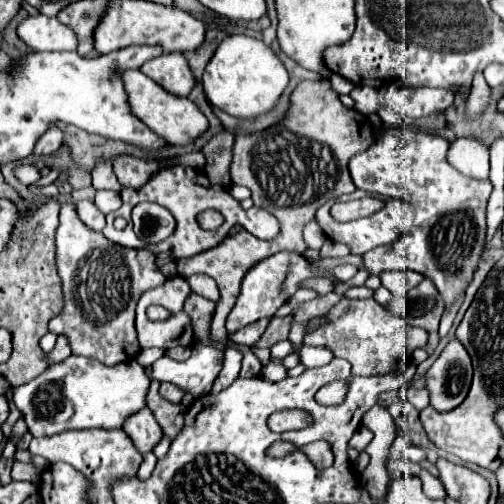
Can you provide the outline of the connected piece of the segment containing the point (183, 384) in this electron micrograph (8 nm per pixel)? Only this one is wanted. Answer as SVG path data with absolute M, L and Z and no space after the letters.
M196 344L192 348L192 356L184 362L176 362L168 356L158 358L150 366L148 376L150 380L176 384L194 398L200 398L212 390L214 378L222 370L222 360L224 352L214 352L212 346Z

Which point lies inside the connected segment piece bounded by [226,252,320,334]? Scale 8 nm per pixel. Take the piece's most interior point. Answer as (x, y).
(271, 282)

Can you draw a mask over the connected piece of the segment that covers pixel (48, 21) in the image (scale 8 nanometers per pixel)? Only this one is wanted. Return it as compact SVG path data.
M44 14L28 16L16 28L20 40L36 52L54 52L54 50L76 50L76 34L60 24L58 18L48 18Z

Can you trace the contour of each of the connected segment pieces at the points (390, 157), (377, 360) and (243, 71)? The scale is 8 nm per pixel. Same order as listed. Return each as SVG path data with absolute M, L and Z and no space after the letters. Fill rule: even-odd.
M384 128L382 138L376 144L372 144L366 152L356 154L356 158L350 160L348 168L356 188L366 190L370 194L400 198L414 208L414 224L410 232L400 236L400 240L388 246L380 246L374 248L372 252L366 252L362 256L362 266L358 270L366 270L368 274L380 274L384 270L420 272L432 278L436 288L442 292L446 306L450 306L456 300L456 296L472 282L474 270L482 256L484 238L486 238L486 204L492 192L492 182L476 180L456 172L456 168L452 168L444 160L444 154L446 154L446 140L440 136L428 134L424 130L412 130L412 128Z
M342 298L328 310L326 322L306 334L306 346L324 346L336 358L352 364L352 372L360 376L376 376L396 372L398 362L406 356L406 320L382 308L374 298L350 300Z
M226 36L204 70L204 92L208 100L220 110L240 120L254 120L270 112L284 88L288 86L288 72L278 56L262 40L250 36Z

